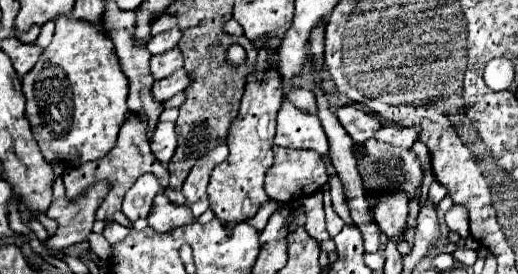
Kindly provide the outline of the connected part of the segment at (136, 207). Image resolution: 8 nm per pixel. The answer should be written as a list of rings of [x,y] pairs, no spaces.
[[[142,176],[142,180],[136,180],[136,184],[126,192],[122,202],[122,212],[130,222],[136,222],[138,218],[146,218],[152,210],[154,196],[160,194],[162,188],[154,176]]]

